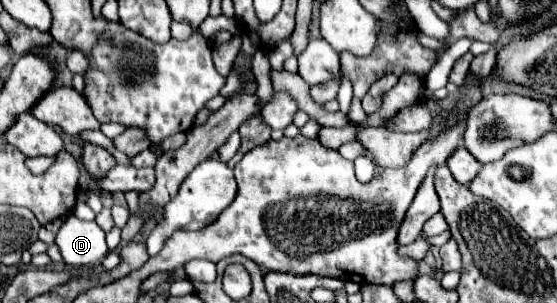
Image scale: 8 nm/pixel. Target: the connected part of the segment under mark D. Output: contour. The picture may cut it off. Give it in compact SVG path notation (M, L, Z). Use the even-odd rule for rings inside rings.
M69 216L57 230L55 244L67 266L83 268L99 264L107 254L105 232L97 222L85 222L77 216Z

